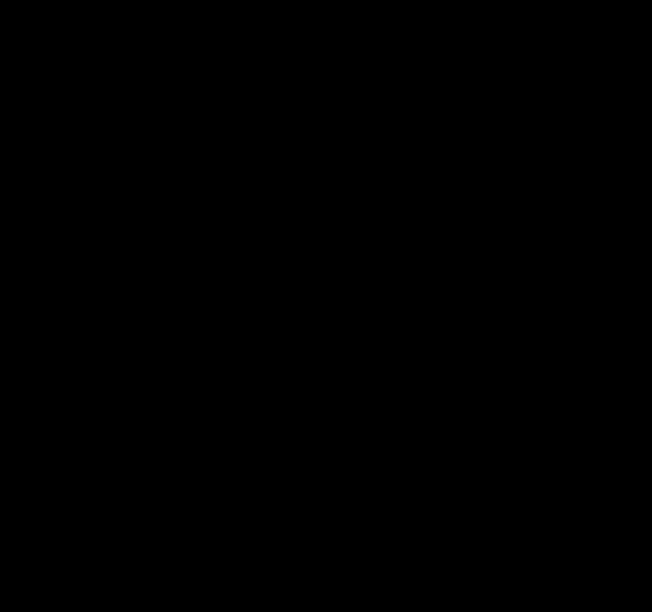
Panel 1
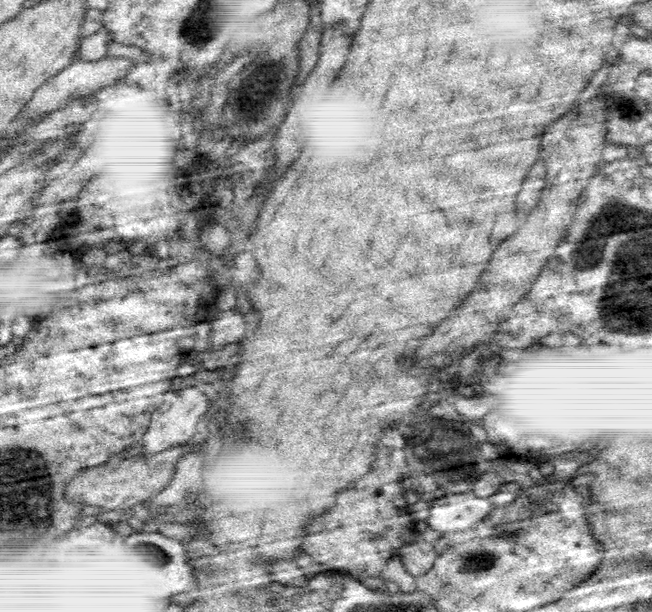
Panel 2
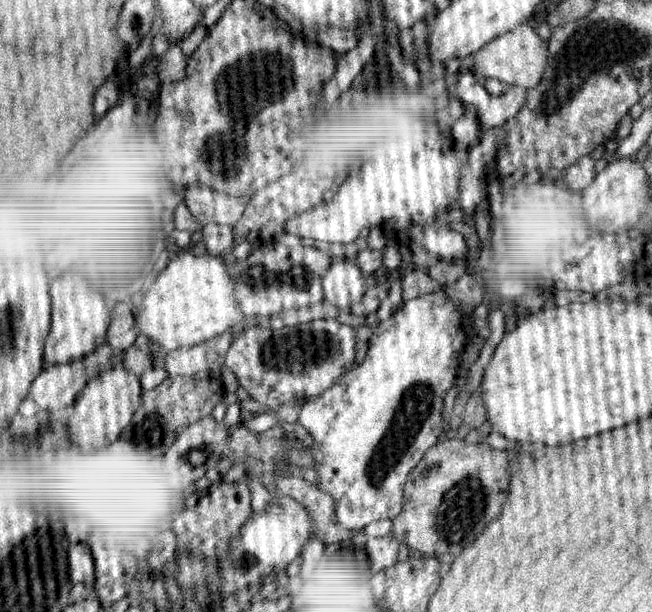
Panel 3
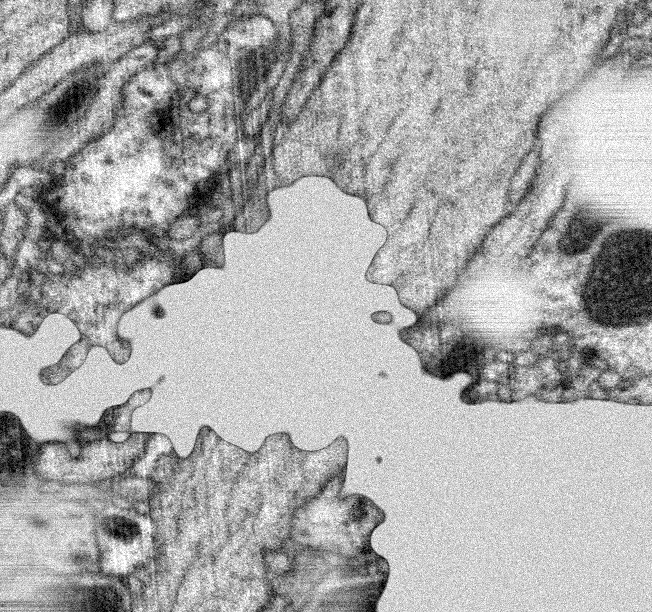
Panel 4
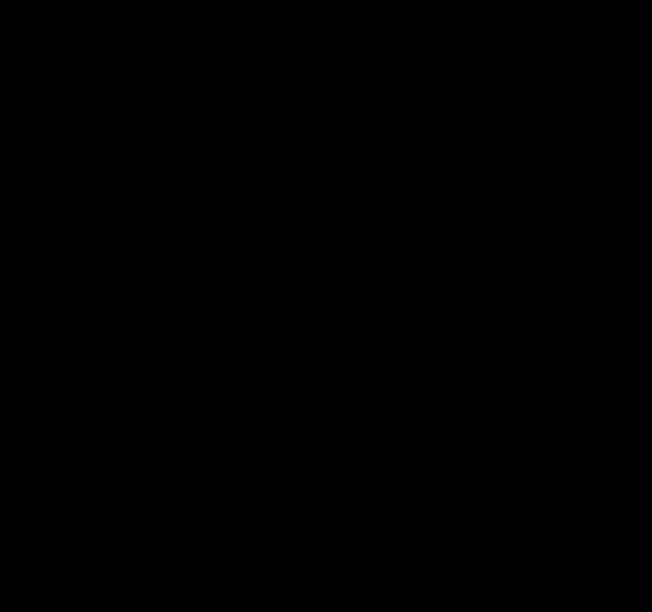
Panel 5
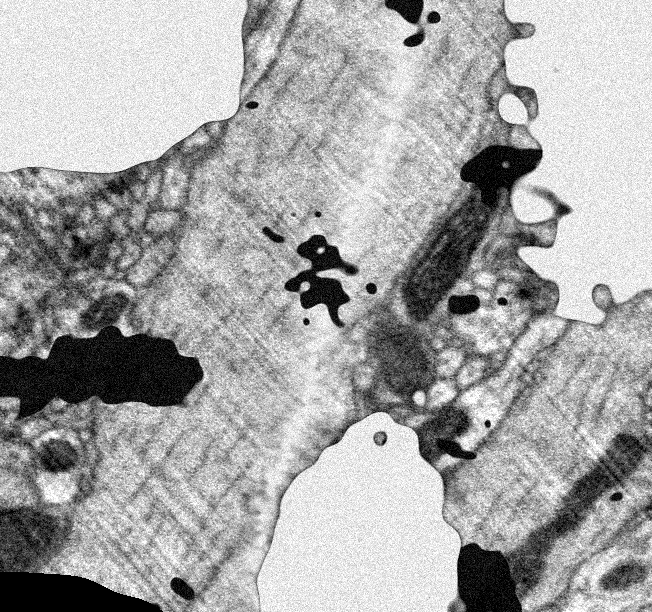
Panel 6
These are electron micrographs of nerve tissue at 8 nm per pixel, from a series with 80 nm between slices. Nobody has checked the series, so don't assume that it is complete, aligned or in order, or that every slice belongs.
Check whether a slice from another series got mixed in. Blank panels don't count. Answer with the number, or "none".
3

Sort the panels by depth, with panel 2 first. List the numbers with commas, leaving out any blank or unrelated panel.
2, 4, 6

